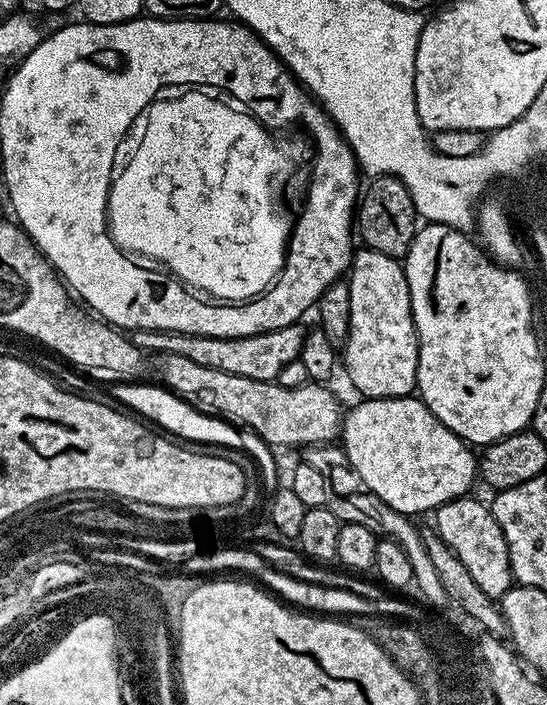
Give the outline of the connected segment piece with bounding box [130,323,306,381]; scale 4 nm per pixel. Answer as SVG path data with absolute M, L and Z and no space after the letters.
M299 323L282 326L273 332L263 332L242 338L210 338L181 332L155 332L154 330L136 330L131 333L132 343L145 353L163 354L173 352L198 362L198 366L210 366L210 370L222 370L226 374L238 374L242 378L275 381L276 375L286 366L286 362L299 360L302 342L306 335Z

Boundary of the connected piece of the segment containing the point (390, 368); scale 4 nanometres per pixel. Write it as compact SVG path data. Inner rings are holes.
M364 248L353 255L346 279L350 290L350 330L342 345L342 368L348 371L349 382L364 398L413 395L416 392L420 343L416 337L410 286L406 282L403 263L397 257L378 254L373 248Z

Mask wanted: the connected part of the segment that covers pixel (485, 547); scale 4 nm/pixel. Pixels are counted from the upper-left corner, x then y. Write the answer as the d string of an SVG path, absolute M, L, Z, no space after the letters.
M461 498L446 502L441 508L435 509L435 535L446 542L453 554L470 570L470 578L482 586L482 590L490 597L499 598L506 590L514 587L510 554L506 546L506 538L502 534L502 526L494 518L491 507L480 500Z

